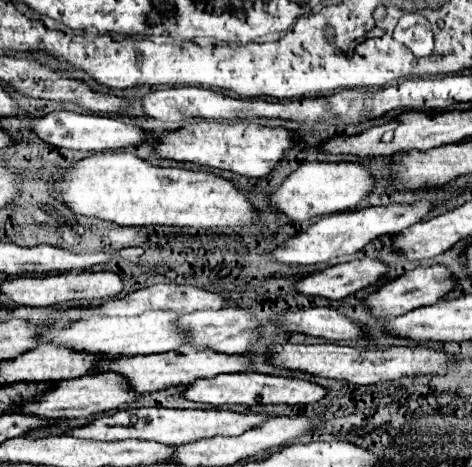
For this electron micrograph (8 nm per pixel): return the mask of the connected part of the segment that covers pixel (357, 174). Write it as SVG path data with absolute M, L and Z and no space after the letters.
M304 162L294 170L268 198L268 206L286 214L292 222L304 222L314 216L330 216L354 208L370 194L374 178L364 162Z

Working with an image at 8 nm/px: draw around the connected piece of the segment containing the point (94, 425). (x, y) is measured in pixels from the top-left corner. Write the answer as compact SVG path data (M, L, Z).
M126 408L114 414L104 414L94 418L92 422L70 428L66 434L82 440L154 440L162 444L188 444L190 440L212 438L212 436L238 436L248 428L268 420L264 414L236 414L228 410L170 410L170 408Z

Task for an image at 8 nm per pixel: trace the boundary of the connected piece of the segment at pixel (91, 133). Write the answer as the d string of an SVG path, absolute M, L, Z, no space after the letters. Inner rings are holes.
M68 110L50 112L42 118L34 118L30 122L30 130L36 132L36 136L56 148L70 148L70 150L84 150L84 152L104 152L104 150L118 150L140 144L146 134L132 126L122 122L120 118L106 118L106 116L94 116L94 114L76 114Z

